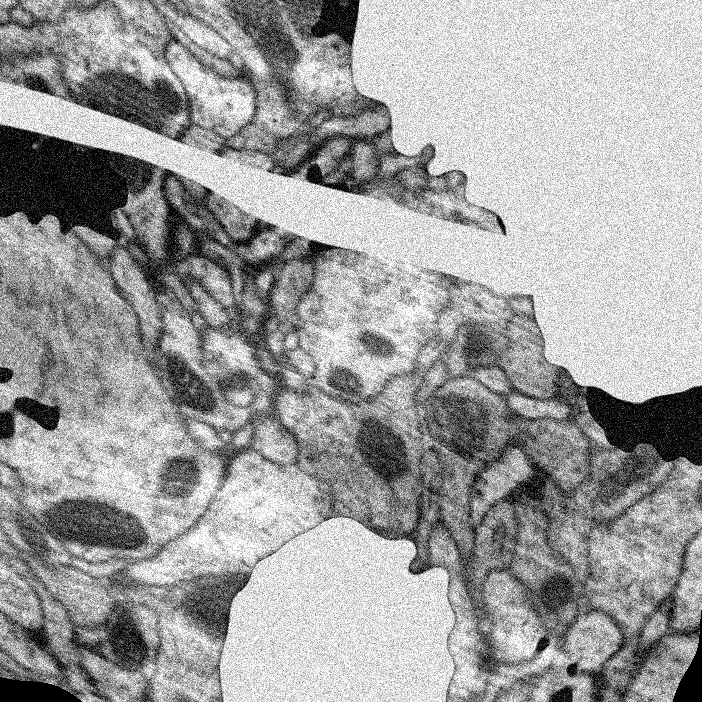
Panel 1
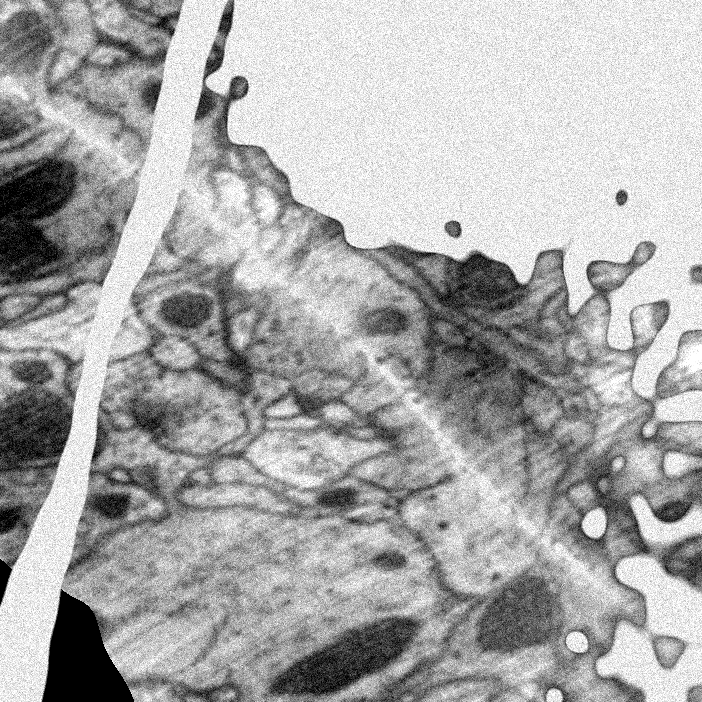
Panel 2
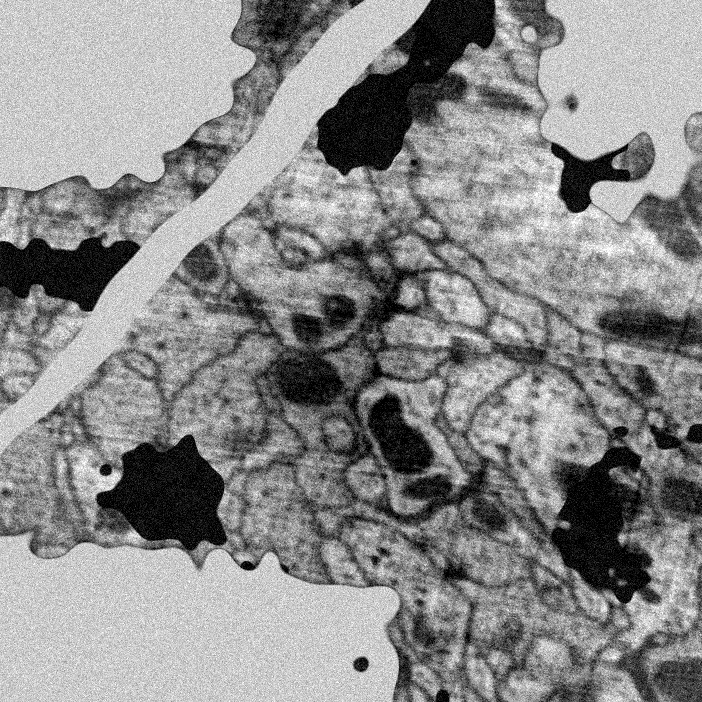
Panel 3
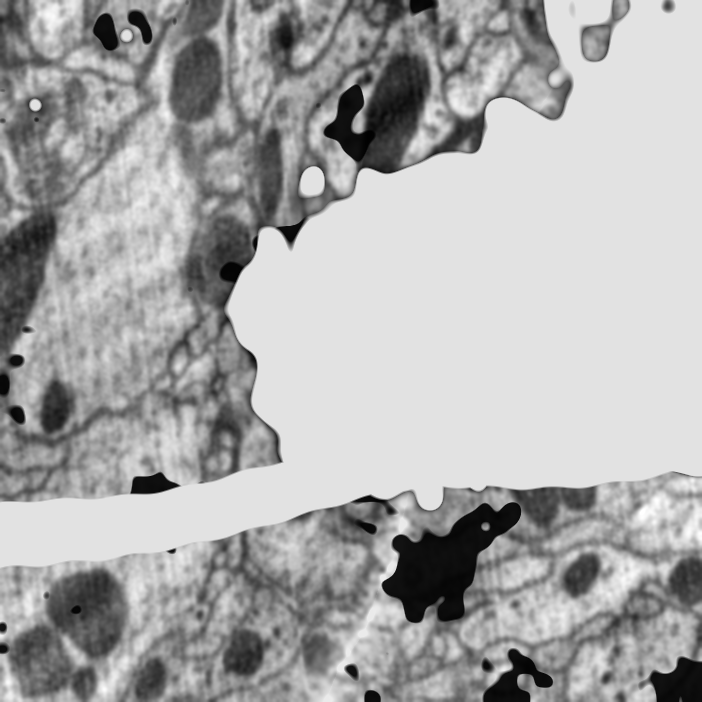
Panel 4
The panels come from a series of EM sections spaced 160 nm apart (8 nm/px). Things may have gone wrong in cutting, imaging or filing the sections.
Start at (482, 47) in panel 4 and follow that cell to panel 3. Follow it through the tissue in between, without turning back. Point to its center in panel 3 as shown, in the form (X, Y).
(590, 603)

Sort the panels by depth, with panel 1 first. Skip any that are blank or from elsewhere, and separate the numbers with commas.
1, 2, 3, 4

